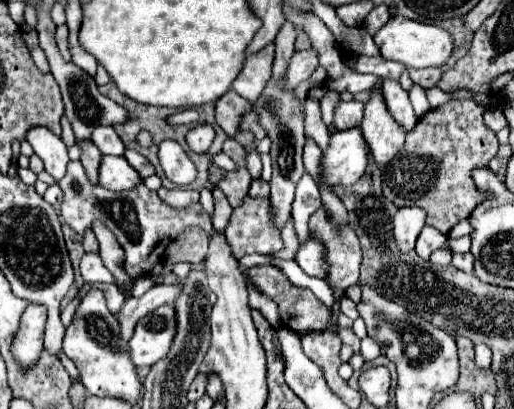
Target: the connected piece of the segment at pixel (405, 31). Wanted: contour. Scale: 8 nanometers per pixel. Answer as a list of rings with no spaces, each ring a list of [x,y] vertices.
[[[393,16],[389,22],[375,34],[375,44],[381,50],[381,56],[393,62],[403,62],[411,68],[429,68],[445,64],[453,54],[453,34],[435,24],[415,22],[403,16]]]

